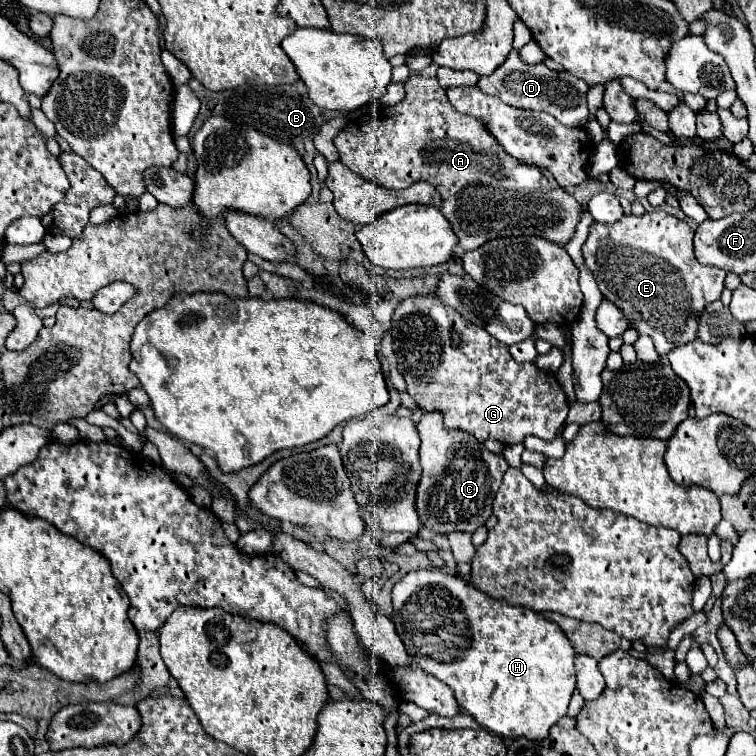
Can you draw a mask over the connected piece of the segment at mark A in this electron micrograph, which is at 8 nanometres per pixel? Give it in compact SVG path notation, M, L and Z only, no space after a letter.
M410 75L404 89L406 95L400 103L382 107L374 115L364 115L338 133L334 145L338 149L340 161L348 169L394 191L406 189L420 179L432 183L442 195L440 211L452 223L458 243L464 247L464 251L472 251L490 239L508 235L536 235L562 247L568 243L568 239L572 239L582 207L556 181L552 181L548 171L534 165L522 165L504 153L478 119L466 117L450 105L446 91L438 85L436 77Z

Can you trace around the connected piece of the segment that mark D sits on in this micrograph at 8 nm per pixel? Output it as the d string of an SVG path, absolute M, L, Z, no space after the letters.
M514 49L508 59L492 73L478 79L478 89L486 95L494 95L504 103L520 109L534 109L554 115L560 123L568 127L584 127L588 121L588 103L586 95L590 85L566 71L552 71L544 63L528 65L520 59L518 49Z

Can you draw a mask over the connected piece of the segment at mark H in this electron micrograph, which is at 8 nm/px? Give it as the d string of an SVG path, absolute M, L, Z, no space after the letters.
M418 569L418 571L410 571L406 573L392 589L392 603L394 603L394 613L392 613L392 623L396 627L396 633L400 635L408 655L412 657L412 661L428 671L430 675L438 677L442 683L446 683L454 695L456 695L456 701L462 709L466 709L466 713L470 713L482 727L486 727L488 731L496 733L498 737L508 737L508 739L520 739L520 737L526 737L526 739L544 739L550 731L550 727L562 719L568 711L568 703L570 703L570 697L572 697L572 691L576 689L576 667L574 667L574 649L568 641L568 637L564 637L564 631L544 619L540 613L532 611L532 609L526 609L526 607L514 607L514 605L508 605L504 601L496 601L492 597L488 597L486 593L478 591L476 587L472 585L466 585L462 579L454 577L454 575L448 575L448 573L442 573L442 571L434 571L434 569Z

